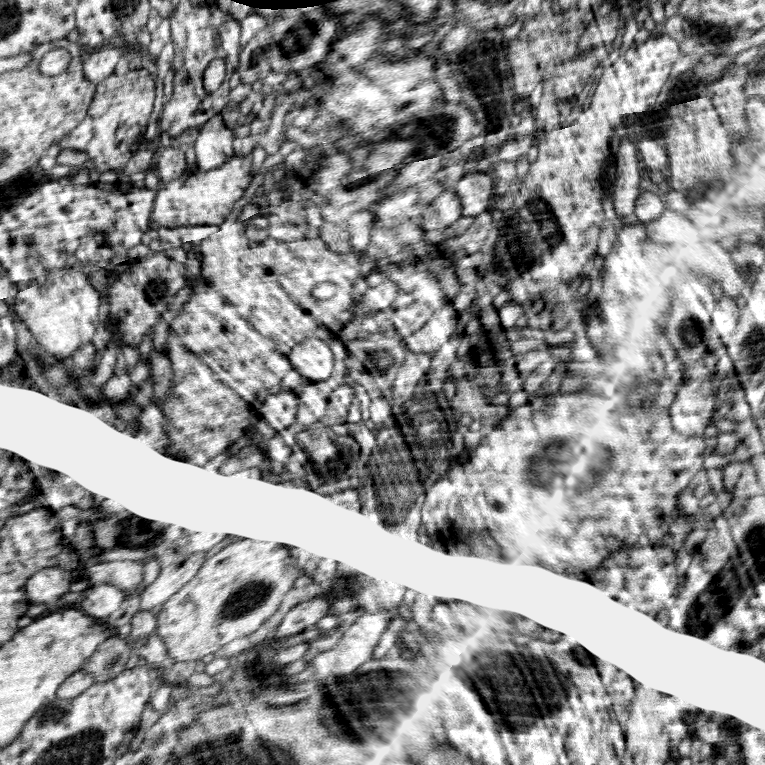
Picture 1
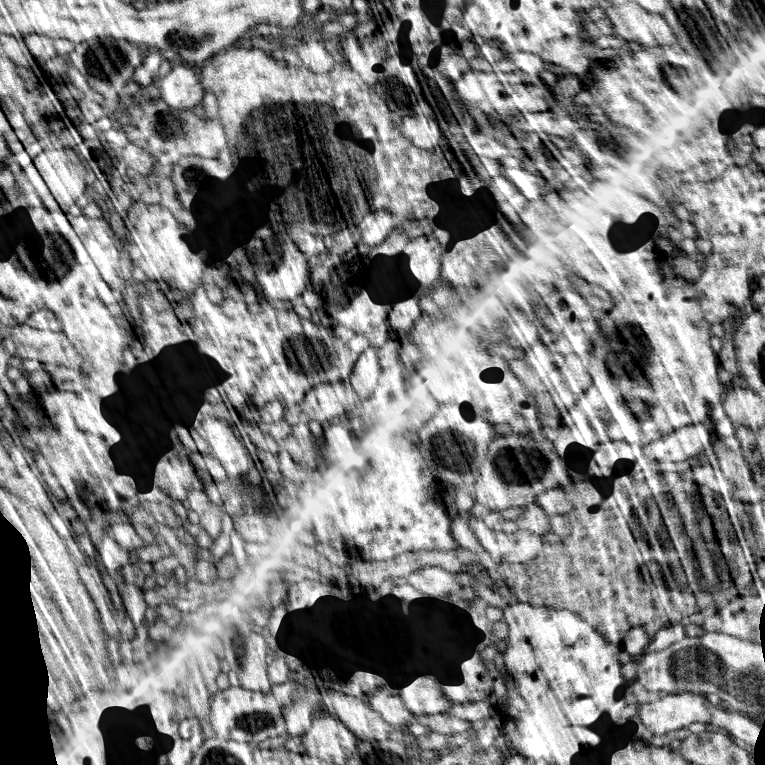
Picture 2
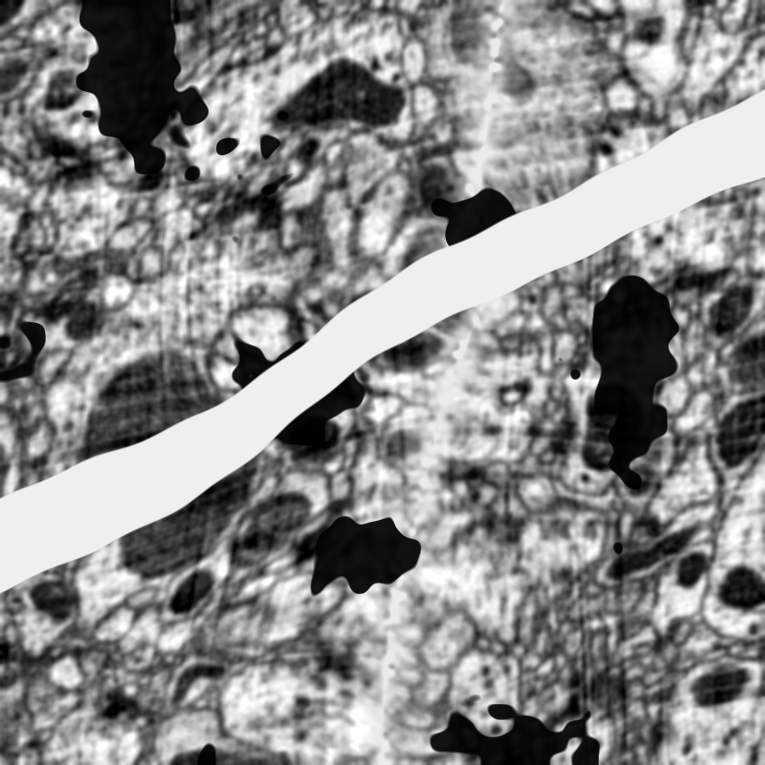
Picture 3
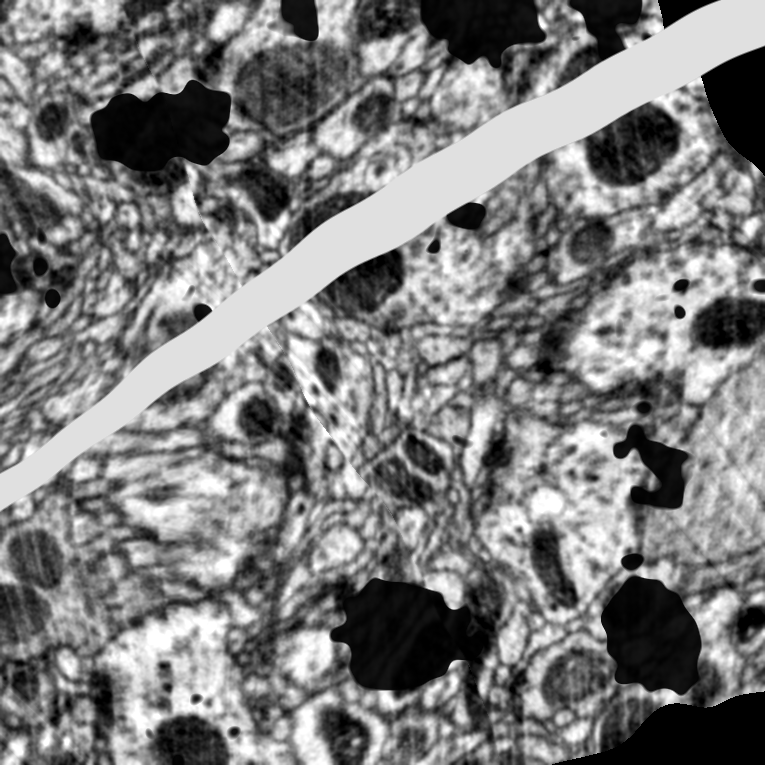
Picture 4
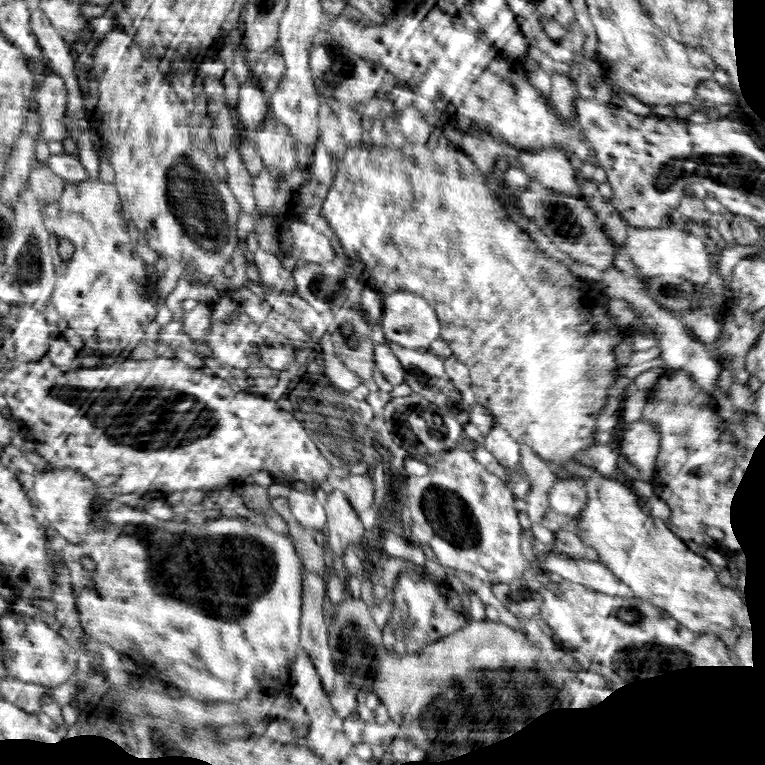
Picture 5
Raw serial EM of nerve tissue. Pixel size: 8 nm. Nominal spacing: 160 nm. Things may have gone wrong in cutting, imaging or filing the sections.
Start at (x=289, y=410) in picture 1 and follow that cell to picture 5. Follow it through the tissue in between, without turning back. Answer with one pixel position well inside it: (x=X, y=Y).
(x=458, y=373)

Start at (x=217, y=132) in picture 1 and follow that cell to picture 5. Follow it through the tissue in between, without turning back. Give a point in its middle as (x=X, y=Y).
(x=497, y=23)

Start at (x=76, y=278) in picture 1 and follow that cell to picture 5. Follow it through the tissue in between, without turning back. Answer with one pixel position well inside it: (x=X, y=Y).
(x=663, y=251)

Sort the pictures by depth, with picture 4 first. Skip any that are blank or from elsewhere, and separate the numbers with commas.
4, 2, 3, 5, 1

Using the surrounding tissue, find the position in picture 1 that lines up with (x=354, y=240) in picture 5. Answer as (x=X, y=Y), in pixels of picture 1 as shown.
(x=342, y=292)

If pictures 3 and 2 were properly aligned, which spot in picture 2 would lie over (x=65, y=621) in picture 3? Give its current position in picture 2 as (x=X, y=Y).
(x=188, y=53)

